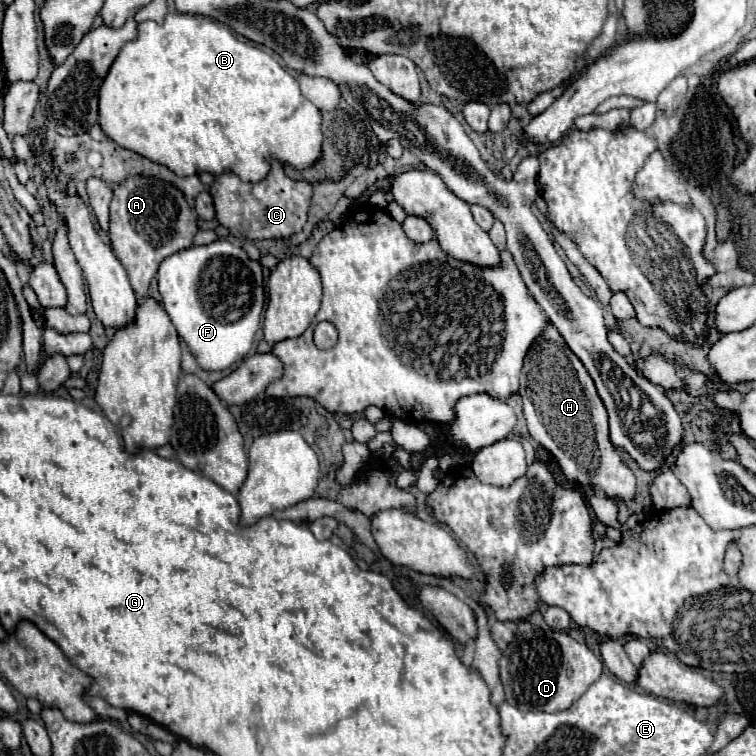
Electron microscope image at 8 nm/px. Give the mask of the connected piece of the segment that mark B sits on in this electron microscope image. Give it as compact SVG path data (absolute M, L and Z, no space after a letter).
M172 12L172 14L166 16L164 26L160 26L152 20L142 22L138 38L122 48L122 52L114 60L114 64L112 64L112 68L110 68L106 80L102 82L102 88L100 88L100 118L98 118L98 124L102 126L104 134L108 138L112 138L118 146L122 146L126 150L132 150L132 152L138 152L140 156L146 156L148 160L154 160L154 162L170 168L176 176L192 176L192 174L200 174L200 172L210 172L210 174L218 176L218 174L224 174L228 170L228 172L234 172L236 176L240 176L246 182L260 182L270 172L270 162L272 160L278 160L280 164L288 164L294 170L306 170L314 162L318 162L320 156L322 156L320 122L322 122L320 108L314 106L308 98L302 96L296 76L280 66L280 62L274 58L272 51L257 46L251 41L238 38L226 24L216 22L208 16Z

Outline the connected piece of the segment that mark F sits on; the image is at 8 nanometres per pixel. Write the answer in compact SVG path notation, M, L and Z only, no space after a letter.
M216 240L206 246L180 250L162 260L158 290L164 310L200 368L226 370L252 348L266 296L262 266L258 260L248 258L242 248L228 240Z

